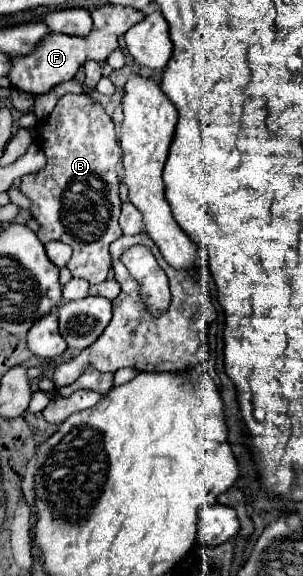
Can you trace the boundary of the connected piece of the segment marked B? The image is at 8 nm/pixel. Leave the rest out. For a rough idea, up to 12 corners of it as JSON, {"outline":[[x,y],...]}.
{"outline":[[93,97],[39,121],[45,171],[19,187],[71,275],[111,271],[121,147]]}

